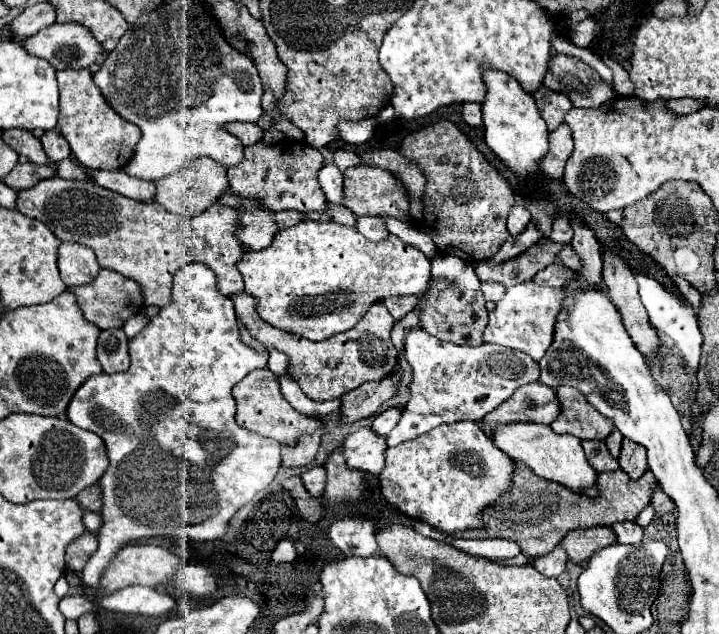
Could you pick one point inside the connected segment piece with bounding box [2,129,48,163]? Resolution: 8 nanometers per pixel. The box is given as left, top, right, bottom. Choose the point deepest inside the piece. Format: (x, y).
(24, 143)

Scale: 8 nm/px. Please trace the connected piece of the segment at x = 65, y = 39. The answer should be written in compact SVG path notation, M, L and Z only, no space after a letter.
M52 23L50 27L44 27L34 37L22 41L28 53L46 59L56 69L84 69L96 63L104 55L104 47L96 37L80 23Z

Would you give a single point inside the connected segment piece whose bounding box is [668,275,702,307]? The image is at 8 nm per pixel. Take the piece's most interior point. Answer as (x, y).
(684, 289)

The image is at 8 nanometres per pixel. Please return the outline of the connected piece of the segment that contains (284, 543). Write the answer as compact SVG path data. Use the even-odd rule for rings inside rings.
M282 539L275 549L271 553L271 559L274 559L276 563L290 563L296 559L296 547L294 543L290 543L288 539Z

